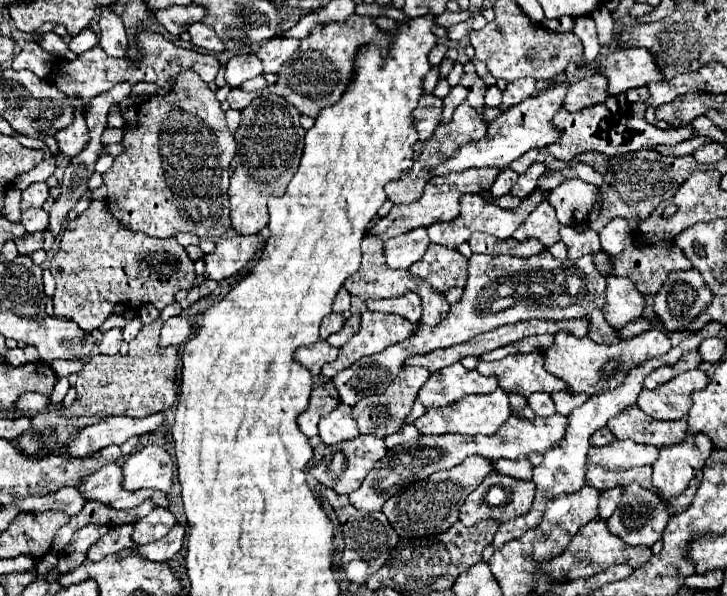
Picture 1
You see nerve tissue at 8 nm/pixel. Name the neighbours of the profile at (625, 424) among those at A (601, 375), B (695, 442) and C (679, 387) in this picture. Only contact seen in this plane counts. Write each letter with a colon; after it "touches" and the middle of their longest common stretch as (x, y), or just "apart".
A: apart
B: touches (675, 444)
C: touches (655, 418)

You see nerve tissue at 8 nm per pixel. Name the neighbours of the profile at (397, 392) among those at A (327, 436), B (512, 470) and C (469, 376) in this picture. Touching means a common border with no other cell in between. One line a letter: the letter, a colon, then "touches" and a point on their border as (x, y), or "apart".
A: touches (355, 421)
B: apart
C: touches (422, 385)

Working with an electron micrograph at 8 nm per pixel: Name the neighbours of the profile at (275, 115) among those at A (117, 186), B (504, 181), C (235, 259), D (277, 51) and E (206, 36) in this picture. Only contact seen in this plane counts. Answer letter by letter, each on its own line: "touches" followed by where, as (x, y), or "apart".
A: touches (228, 181)
B: apart
C: touches (244, 235)
D: apart
E: apart

